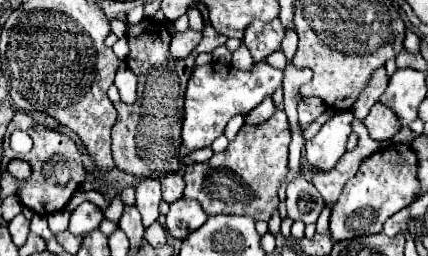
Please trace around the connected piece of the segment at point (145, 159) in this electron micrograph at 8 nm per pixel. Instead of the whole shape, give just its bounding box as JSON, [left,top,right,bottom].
[112,18,196,178]

